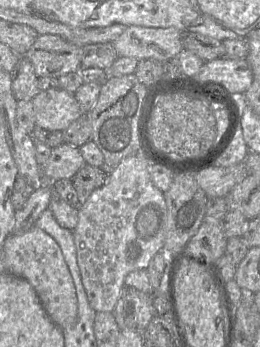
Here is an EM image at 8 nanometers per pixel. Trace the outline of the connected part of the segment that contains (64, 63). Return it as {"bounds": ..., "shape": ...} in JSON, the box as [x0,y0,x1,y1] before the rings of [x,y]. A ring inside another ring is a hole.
{"bounds":[23,34,82,78],"shape":[[[41,34],[23,56],[30,60],[38,78],[59,78],[79,71],[82,47],[59,35]]]}

